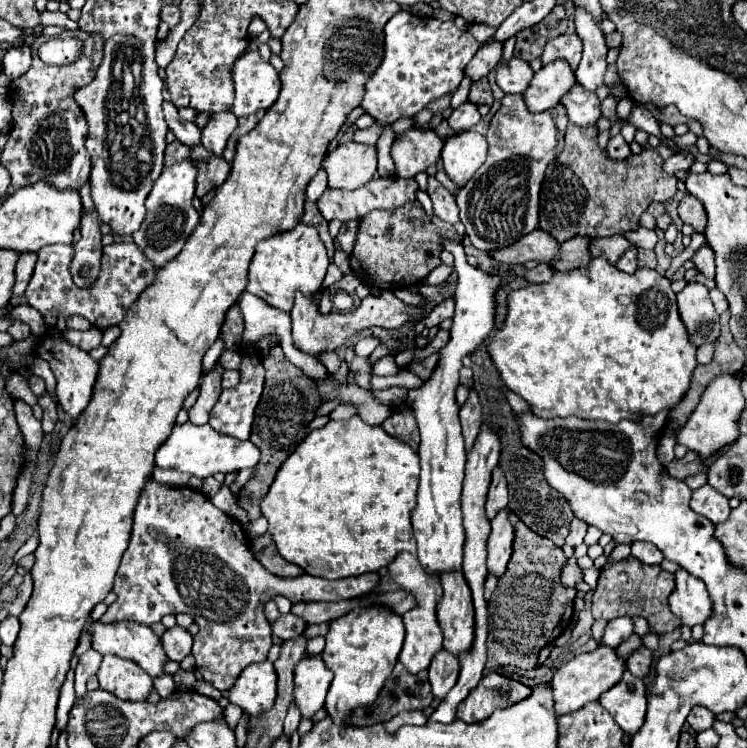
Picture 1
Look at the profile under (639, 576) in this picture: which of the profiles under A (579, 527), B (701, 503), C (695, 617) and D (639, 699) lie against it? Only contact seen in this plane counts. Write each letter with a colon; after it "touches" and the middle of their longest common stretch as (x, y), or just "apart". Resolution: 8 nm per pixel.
A: apart
B: apart
C: touches (668, 602)
D: apart

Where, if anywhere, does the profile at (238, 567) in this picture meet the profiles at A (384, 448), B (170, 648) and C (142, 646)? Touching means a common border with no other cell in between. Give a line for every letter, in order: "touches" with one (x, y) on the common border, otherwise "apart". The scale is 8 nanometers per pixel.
A: touches (340, 578)
B: touches (192, 644)
C: touches (126, 619)

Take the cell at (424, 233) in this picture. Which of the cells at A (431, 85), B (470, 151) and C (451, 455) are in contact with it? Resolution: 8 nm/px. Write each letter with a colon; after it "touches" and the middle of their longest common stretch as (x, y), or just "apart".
A: apart
B: apart
C: touches (449, 240)

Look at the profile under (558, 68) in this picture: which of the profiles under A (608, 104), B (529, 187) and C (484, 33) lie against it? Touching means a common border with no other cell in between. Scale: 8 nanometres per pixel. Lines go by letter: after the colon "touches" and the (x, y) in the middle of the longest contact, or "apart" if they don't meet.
A: apart
B: touches (539, 111)
C: apart

